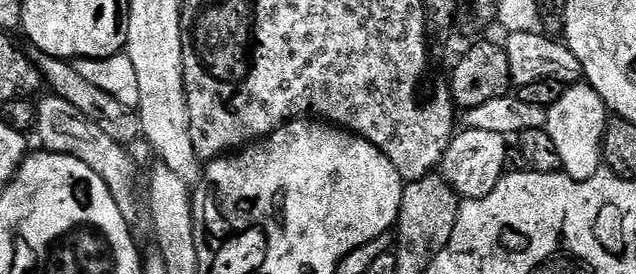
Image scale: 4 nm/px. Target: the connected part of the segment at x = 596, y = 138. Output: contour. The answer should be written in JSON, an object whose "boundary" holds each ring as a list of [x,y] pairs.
{"boundary":[[[572,84],[565,89],[562,100],[547,107],[547,111],[546,129],[550,140],[554,140],[554,148],[558,148],[563,173],[569,174],[579,183],[595,178],[602,170],[604,131],[607,130],[610,121],[610,111],[604,97],[593,86]]]}

